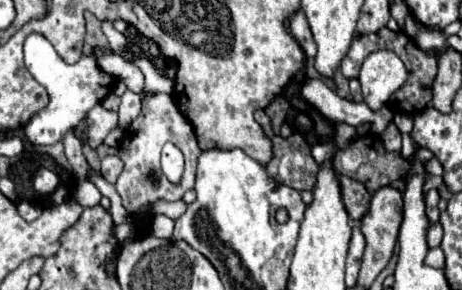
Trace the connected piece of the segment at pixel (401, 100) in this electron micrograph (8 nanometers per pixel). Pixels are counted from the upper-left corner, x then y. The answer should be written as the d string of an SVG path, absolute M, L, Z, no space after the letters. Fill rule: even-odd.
M380 29L378 33L372 33L372 35L366 35L366 37L356 37L348 55L342 59L342 65L340 65L340 71L344 73L346 79L356 79L358 77L358 71L362 67L362 61L374 53L374 51L380 51L380 49L388 49L388 51L394 51L402 61L406 69L408 69L408 81L400 88L400 91L397 91L393 94L391 98L392 102L392 111L396 113L406 113L406 115L418 115L422 113L430 101L432 101L432 81L436 77L436 59L426 55L424 51L420 51L414 41L402 33L402 31L390 31L390 29Z

